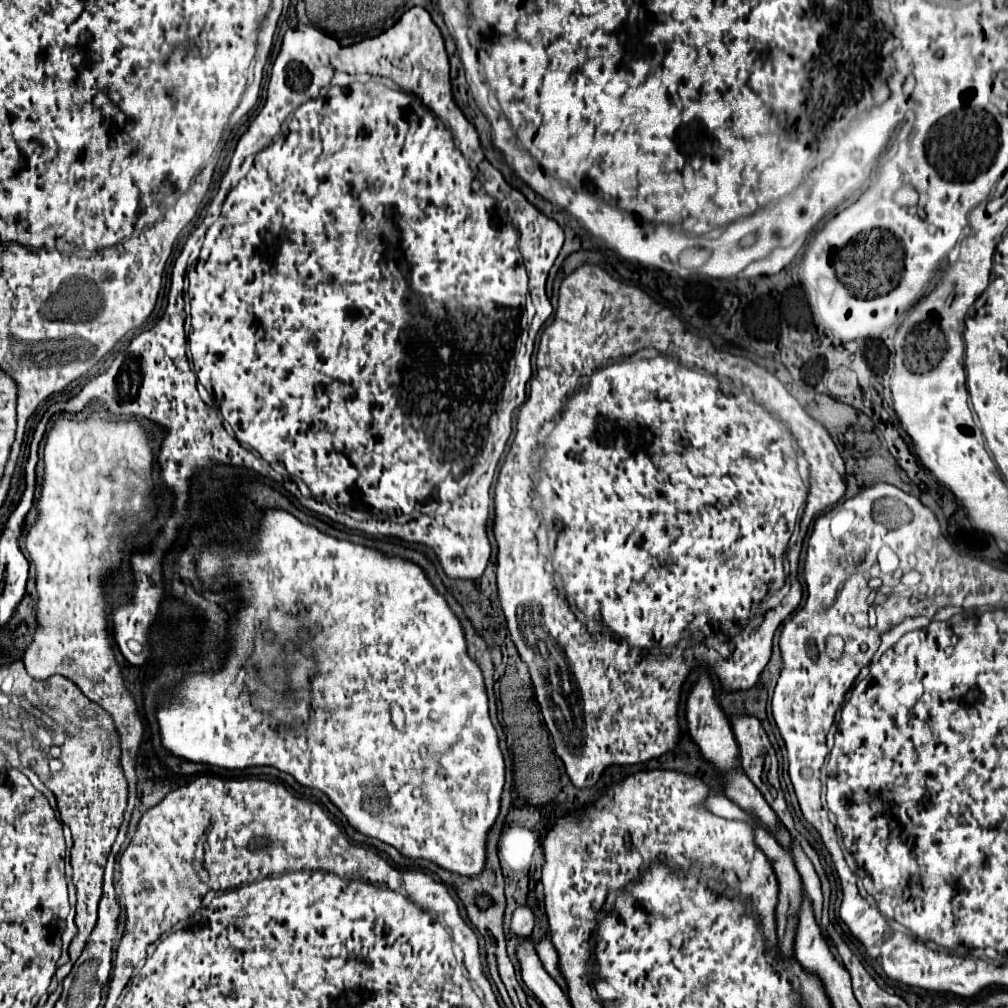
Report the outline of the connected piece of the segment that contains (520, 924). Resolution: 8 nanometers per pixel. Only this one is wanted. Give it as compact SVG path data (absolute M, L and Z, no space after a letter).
M522 905L522 907L518 907L518 909L514 911L510 929L512 929L518 937L530 937L532 929L534 929L534 921L536 921L536 917L534 917L532 909L530 909L528 905Z

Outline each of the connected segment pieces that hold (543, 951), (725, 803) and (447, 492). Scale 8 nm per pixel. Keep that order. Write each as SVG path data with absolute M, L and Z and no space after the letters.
M548 935L538 943L538 955L540 955L546 971L550 971L550 975L554 975L554 979L558 979L560 987L566 991L566 983L564 983L560 971L556 969L556 951L554 951L554 946L550 943L550 937Z
M712 795L706 803L706 807L710 811L714 811L716 815L720 817L726 817L726 819L750 819L738 805L734 805L730 799L726 799L724 795Z
M448 477L439 485L439 497L444 507L450 507L450 503L456 499L456 495L460 493L460 485L456 485L454 481L450 481L452 477Z

